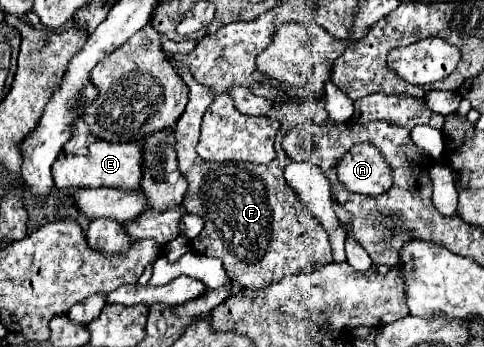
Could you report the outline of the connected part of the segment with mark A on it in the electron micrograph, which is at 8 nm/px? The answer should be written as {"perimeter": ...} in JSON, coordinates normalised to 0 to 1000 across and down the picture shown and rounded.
{"perimeter":[[[771,415],[733,421],[696,478],[700,519],[742,559],[791,559],[808,536],[808,484]]]}

